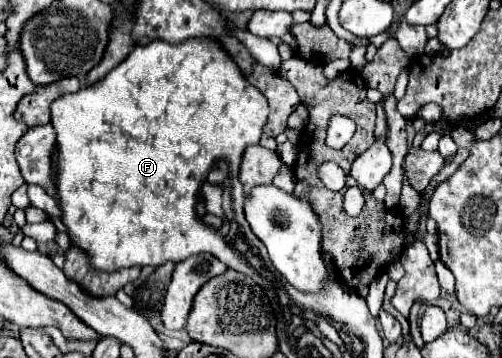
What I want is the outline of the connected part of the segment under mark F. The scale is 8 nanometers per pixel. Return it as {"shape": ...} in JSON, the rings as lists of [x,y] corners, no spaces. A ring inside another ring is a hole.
{"shape":[[[208,36],[188,38],[182,44],[154,40],[146,46],[136,46],[104,80],[52,102],[52,126],[56,130],[56,148],[60,150],[58,196],[72,244],[90,254],[92,266],[108,272],[146,264],[160,266],[168,260],[182,262],[192,254],[212,252],[230,268],[254,278],[254,282],[260,278],[260,272],[246,258],[248,254],[258,256],[264,268],[272,272],[274,282],[276,278],[282,280],[272,270],[272,262],[268,262],[266,246],[260,244],[244,218],[244,192],[238,182],[244,150],[260,142],[268,112],[264,94],[246,80],[224,46]],[[218,160],[230,162],[232,208],[238,224],[236,236],[220,234],[216,228],[204,224],[196,212],[196,188],[202,188]]]}

